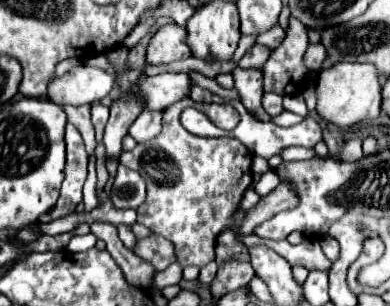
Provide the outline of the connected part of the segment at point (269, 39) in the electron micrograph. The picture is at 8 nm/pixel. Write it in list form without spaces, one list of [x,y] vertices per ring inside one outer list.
[[[276,25],[276,27],[272,27],[270,31],[260,33],[260,35],[256,37],[256,43],[258,43],[258,45],[264,45],[264,47],[268,47],[268,49],[276,49],[282,41],[284,41],[284,31],[282,31],[280,25]]]

